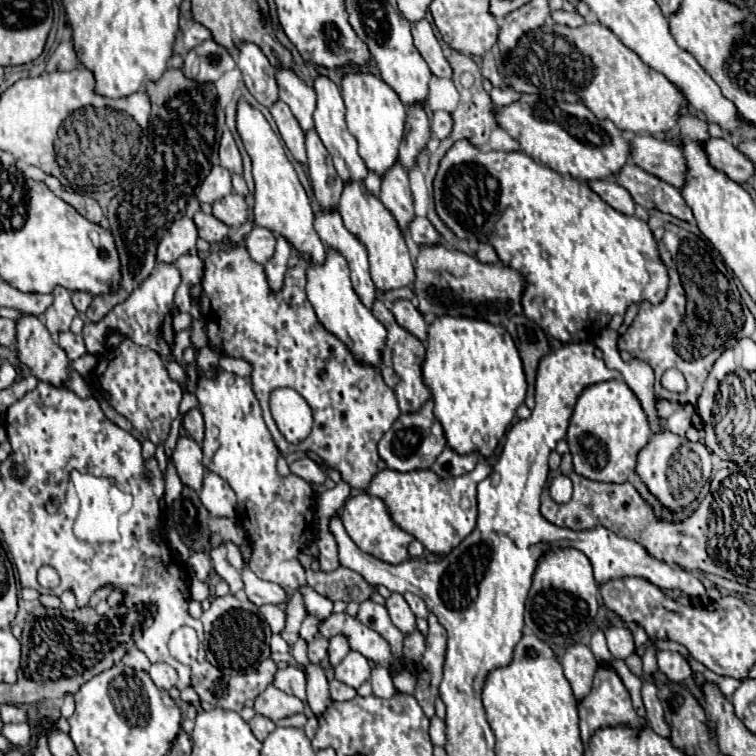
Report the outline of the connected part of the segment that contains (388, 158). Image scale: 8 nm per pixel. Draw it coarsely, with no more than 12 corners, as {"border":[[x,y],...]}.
{"border":[[372,74],[342,78],[348,130],[380,178],[398,162],[406,108]]}

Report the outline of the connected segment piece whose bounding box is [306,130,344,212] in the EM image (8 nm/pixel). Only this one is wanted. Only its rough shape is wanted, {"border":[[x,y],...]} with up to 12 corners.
{"border":[[314,130],[308,178],[322,210],[336,210],[344,184]]}

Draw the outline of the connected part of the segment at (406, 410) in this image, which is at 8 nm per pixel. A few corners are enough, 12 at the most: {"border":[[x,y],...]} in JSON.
{"border":[[376,300],[386,326],[382,378],[402,414],[430,398],[422,378],[424,344]]}

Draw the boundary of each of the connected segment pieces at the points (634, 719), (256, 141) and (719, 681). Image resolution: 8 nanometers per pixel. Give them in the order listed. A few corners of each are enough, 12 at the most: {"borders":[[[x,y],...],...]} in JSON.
{"borders":[[[598,664],[578,702],[580,734],[644,728],[618,672]],[[238,102],[236,126],[252,158],[254,226],[324,264],[310,198],[264,114]],[[701,664],[701,673],[730,698],[741,682],[714,674]]]}

